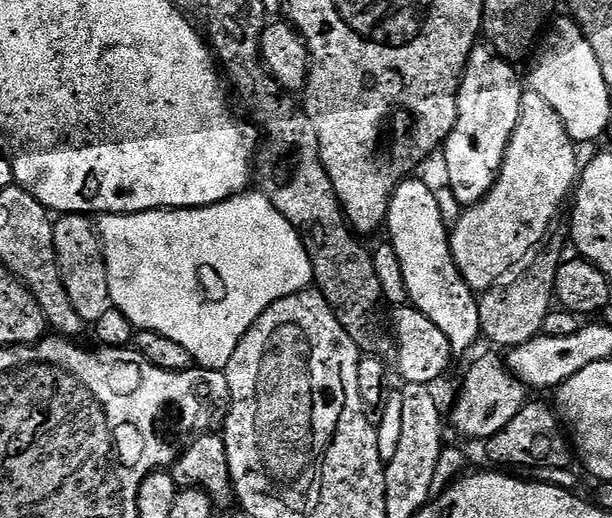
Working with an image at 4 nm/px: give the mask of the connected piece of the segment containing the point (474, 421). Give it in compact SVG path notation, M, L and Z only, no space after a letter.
M480 356L472 364L472 369L464 376L464 386L460 397L452 408L452 424L468 440L486 442L498 430L510 426L514 414L529 403L530 392L523 381L506 367L505 361L496 356Z

